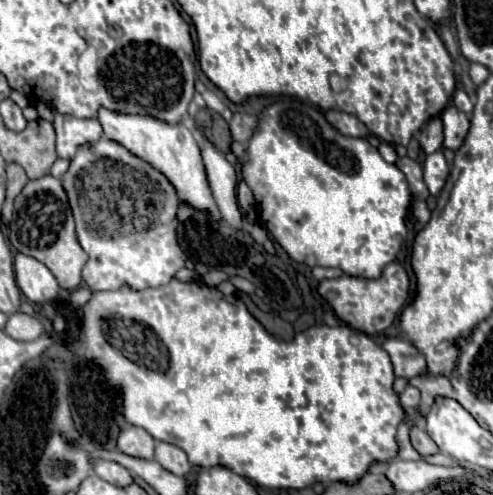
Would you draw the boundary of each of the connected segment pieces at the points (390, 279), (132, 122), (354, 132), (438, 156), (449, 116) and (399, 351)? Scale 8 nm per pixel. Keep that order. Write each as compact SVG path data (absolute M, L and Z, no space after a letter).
M392 262L384 268L382 276L378 280L366 280L366 278L354 278L354 276L340 276L336 280L322 280L318 286L320 296L334 308L336 316L346 322L350 328L356 328L364 334L378 334L386 330L396 314L402 310L410 296L410 278L406 270L398 264Z
M108 108L98 110L98 122L102 124L106 138L120 142L132 154L144 158L156 170L160 170L176 186L176 192L184 202L188 202L190 206L194 206L198 210L208 210L210 214L214 214L214 218L220 220L212 192L208 188L198 142L194 138L194 132L188 130L186 124L168 124L168 122L156 120L152 116L120 114L120 112L112 112Z
M330 110L326 112L326 120L344 136L358 136L358 138L368 136L368 128L364 128L364 124L360 124L360 120L356 120L356 116L352 114Z
M436 150L424 160L424 182L432 196L438 196L448 178L448 164L442 150Z
M448 104L442 112L442 124L444 124L444 148L458 150L460 144L464 144L470 128L468 116L458 110L454 104Z
M388 338L382 344L382 348L390 354L396 376L414 378L414 376L422 376L428 372L424 354L418 352L418 348L412 342L402 340L402 338Z

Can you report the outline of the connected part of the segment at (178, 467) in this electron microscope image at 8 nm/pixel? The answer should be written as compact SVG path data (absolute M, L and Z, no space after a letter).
M156 442L156 452L154 452L154 460L166 468L168 472L176 474L176 476L184 476L190 472L192 464L188 462L188 456L184 450L180 450L174 444L168 442Z

